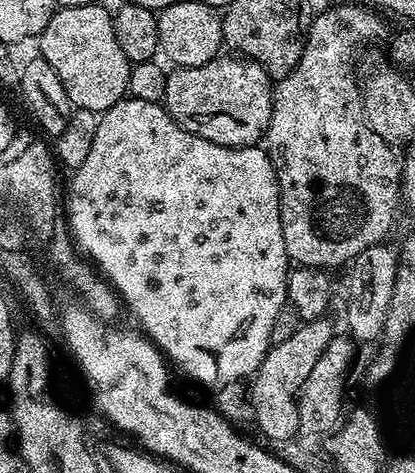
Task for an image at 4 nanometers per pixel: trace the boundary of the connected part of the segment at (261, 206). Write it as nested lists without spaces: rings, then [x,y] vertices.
[[[124,97],[99,115],[93,146],[89,148],[84,163],[74,168],[72,175],[75,176],[67,187],[67,223],[71,226],[69,234],[77,244],[78,250],[98,268],[104,279],[118,292],[126,310],[135,314],[136,321],[143,326],[142,334],[150,339],[172,364],[175,362],[189,378],[204,383],[205,386],[211,387],[210,389],[218,389],[254,376],[273,346],[271,334],[274,321],[287,303],[289,270],[279,212],[279,182],[266,150],[259,145],[226,147],[213,141],[205,141],[205,137],[197,137],[181,129],[181,125],[177,125],[177,121],[162,103]]]

